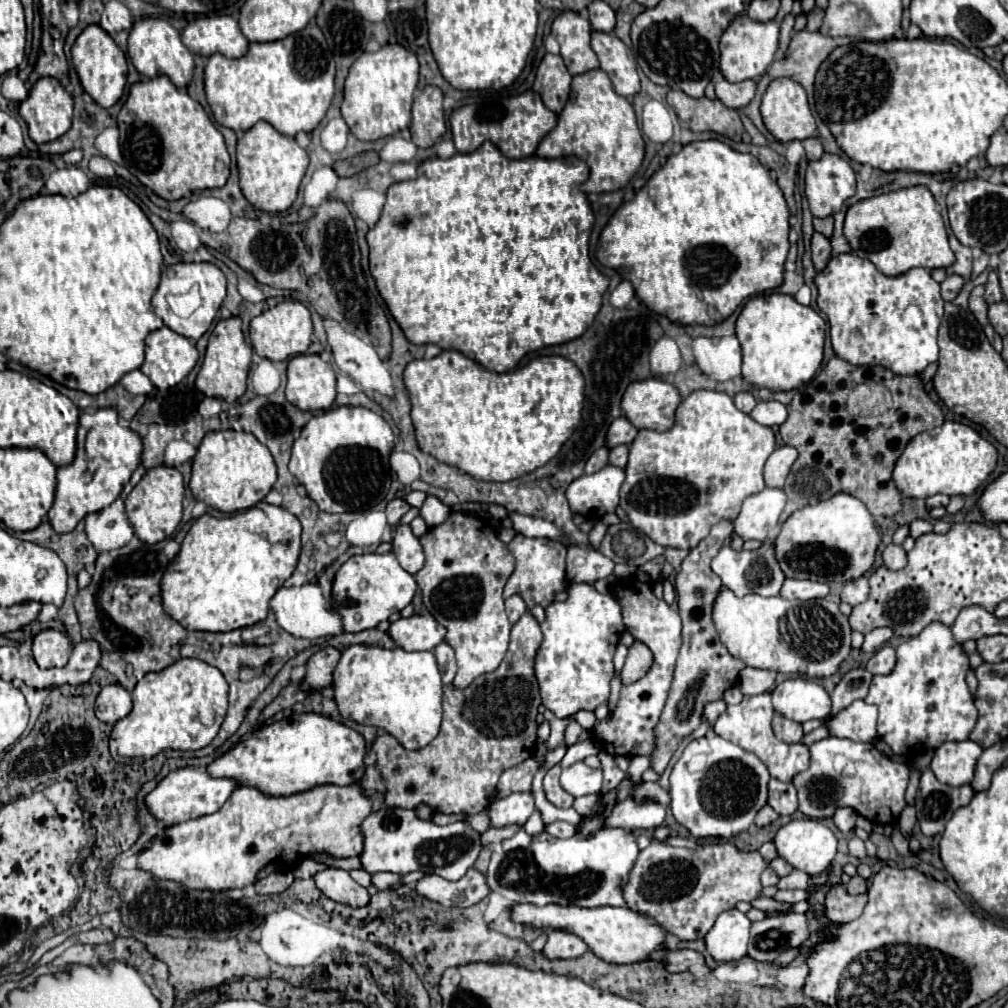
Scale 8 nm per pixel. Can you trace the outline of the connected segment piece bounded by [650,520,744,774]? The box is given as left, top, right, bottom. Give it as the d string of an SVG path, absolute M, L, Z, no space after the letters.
M722 520L714 524L710 534L696 548L688 552L688 556L684 558L676 574L676 596L678 596L678 608L680 608L680 618L682 618L682 648L676 662L674 682L672 682L666 706L654 730L656 742L654 742L654 752L650 754L650 760L652 760L652 770L656 770L658 774L664 772L678 744L702 724L704 706L712 700L720 700L724 692L736 684L738 672L744 668L744 662L730 656L726 646L720 642L718 632L712 622L712 604L722 582L712 572L710 562L718 554L718 550L722 548L724 540L730 534L732 534L732 522Z

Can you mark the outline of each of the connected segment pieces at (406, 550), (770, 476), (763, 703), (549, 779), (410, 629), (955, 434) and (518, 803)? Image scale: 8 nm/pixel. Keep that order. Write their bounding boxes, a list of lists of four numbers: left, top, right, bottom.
[[392,526,424,574],[764,446,798,488],[714,692,808,782],[544,764,574,808],[388,616,446,652],[894,422,996,498],[486,792,534,828]]

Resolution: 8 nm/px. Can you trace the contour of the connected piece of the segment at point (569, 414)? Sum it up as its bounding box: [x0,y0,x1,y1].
[404,350,584,482]

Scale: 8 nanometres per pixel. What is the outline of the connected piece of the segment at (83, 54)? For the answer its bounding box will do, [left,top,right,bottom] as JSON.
[72,26,128,108]

